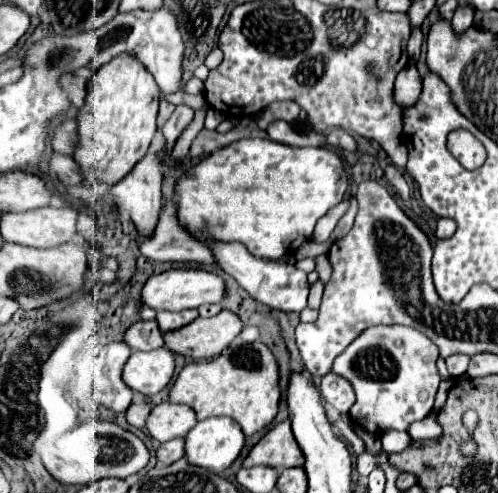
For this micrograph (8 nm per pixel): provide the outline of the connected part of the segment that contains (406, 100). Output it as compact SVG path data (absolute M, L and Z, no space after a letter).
M408 64L402 72L396 76L396 86L394 86L394 102L400 106L400 110L410 108L418 102L422 92L422 78L416 70L414 64Z

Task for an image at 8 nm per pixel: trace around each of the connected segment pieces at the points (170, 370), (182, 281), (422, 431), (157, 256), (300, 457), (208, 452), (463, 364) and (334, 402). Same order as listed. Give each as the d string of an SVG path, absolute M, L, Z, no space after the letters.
M166 348L138 352L134 350L122 368L122 380L134 392L150 398L160 392L174 374L174 356Z
M170 268L160 274L154 274L146 280L140 300L142 304L154 310L184 310L184 308L198 308L202 304L220 302L224 296L224 280L216 272L208 272L204 268Z
M432 412L428 418L420 422L412 422L408 426L408 434L412 440L426 440L426 438L438 438L440 436L440 424L436 422L436 412Z
M168 204L162 214L160 222L152 234L142 246L140 252L146 258L158 260L158 262L196 262L196 264L216 264L216 258L212 250L198 242L194 236L180 226L176 218L174 204Z
M290 422L276 424L244 458L244 466L270 466L270 468L292 468L304 464L304 454L298 450Z
M214 416L198 422L186 434L186 460L192 466L200 466L220 474L240 454L244 446L244 434L232 418Z
M456 354L456 356L450 356L450 358L446 360L446 366L448 366L448 372L450 372L454 378L460 378L460 376L466 374L468 362L470 362L470 356Z
M332 372L322 378L320 392L322 392L322 398L338 412L348 412L352 402L356 400L356 396L352 394L352 386L348 386L348 382L344 382L344 378L340 378Z

